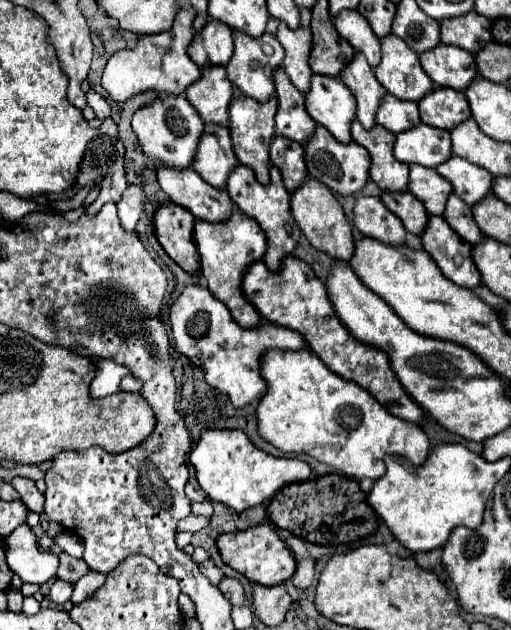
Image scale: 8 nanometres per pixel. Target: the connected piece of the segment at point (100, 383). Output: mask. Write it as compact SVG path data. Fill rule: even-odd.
M91 356L91 362L95 364L95 378L91 382L89 394L91 398L105 398L109 394L119 392L119 382L123 376L127 376L129 368L125 364L117 364L109 358L95 358Z

